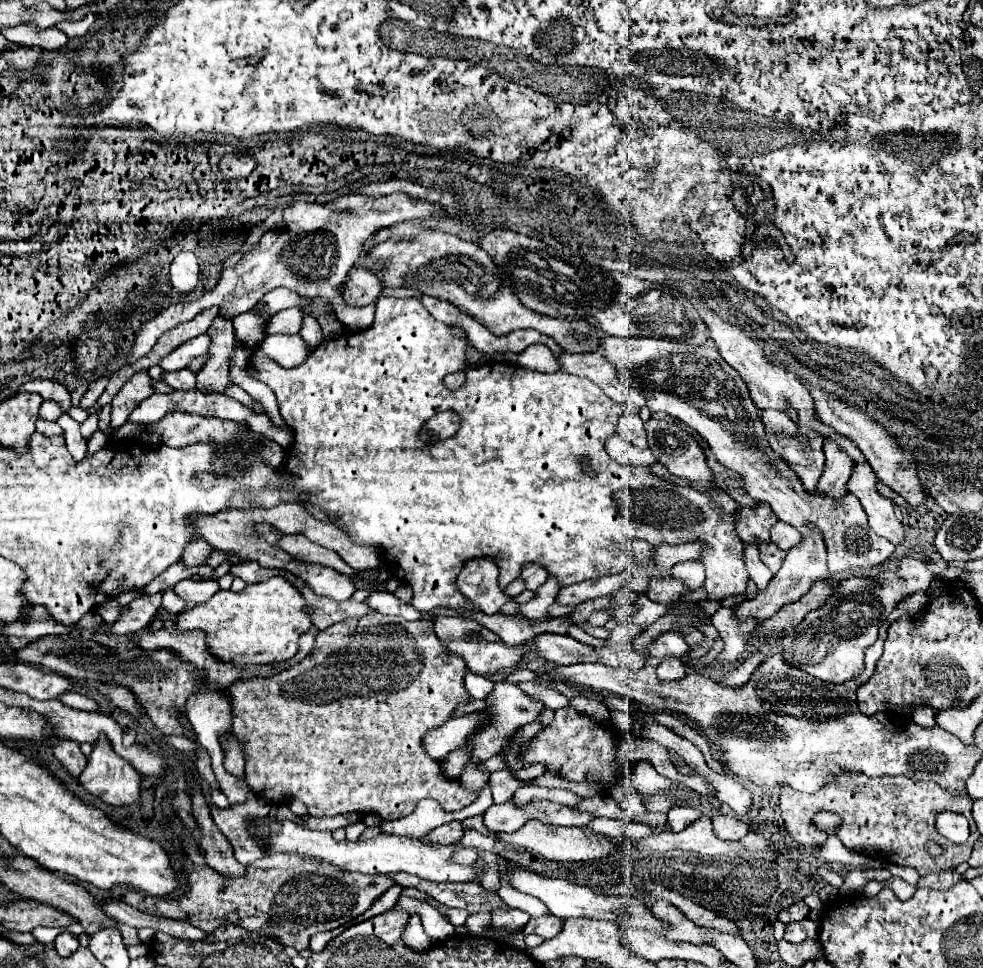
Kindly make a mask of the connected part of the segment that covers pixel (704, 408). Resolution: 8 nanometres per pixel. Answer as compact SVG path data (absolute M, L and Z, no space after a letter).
M607 336L601 340L601 354L617 364L619 372L625 370L631 384L645 396L651 412L663 410L695 428L707 440L717 460L743 476L745 490L751 498L767 502L779 520L795 526L799 532L811 534L809 524L817 526L827 546L830 574L853 568L873 568L891 558L895 546L869 528L867 514L855 494L849 492L837 500L813 496L803 488L791 466L771 452L761 421L774 434L793 434L793 422L779 410L763 410L759 418L759 410L751 404L751 396L747 396L743 380L739 380L739 374L719 356L713 344L689 346L659 338Z

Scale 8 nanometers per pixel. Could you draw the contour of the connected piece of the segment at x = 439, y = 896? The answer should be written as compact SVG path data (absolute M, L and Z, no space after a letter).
M393 872L391 878L399 886L417 888L417 890L433 896L435 900L439 900L447 906L463 908L469 914L473 914L473 912L491 912L495 908L507 908L501 902L499 894L485 892L475 882L443 882L443 884L437 884L437 882L429 882L429 880L419 880L415 876L407 876L407 872Z

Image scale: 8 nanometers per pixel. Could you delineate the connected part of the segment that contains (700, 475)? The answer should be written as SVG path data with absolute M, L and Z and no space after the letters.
M651 418L645 422L645 430L647 430L649 448L671 474L685 478L689 482L695 482L695 480L713 482L713 470L707 464L707 456L703 452L703 448L699 446L699 442L695 440L695 436L689 430L683 430L683 424L679 424L679 420L675 422L675 418L665 418L665 420Z

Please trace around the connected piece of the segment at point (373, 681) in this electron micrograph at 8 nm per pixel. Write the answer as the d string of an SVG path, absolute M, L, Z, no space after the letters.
M367 614L363 618L347 618L335 624L335 634L337 634L337 650L331 646L323 646L323 640L317 640L313 646L311 654L301 660L299 664L289 668L289 688L273 688L271 678L249 678L249 680L235 680L231 688L227 688L227 698L231 700L231 710L233 710L233 726L229 730L229 740L239 740L243 744L243 754L247 756L247 768L245 768L245 782L247 786L259 794L263 800L269 804L281 804L281 802L291 802L291 800L301 800L309 808L309 814L315 818L325 818L325 816L339 816L339 814L373 814L377 812L383 820L399 820L409 814L413 814L417 802L421 798L433 798L441 804L445 812L455 812L465 806L469 806L477 796L473 796L469 790L461 788L457 780L447 780L443 776L439 762L429 758L421 746L421 738L427 730L441 726L443 722L449 720L449 714L459 702L467 702L469 694L463 688L463 676L467 672L467 666L461 658L449 654L443 644L439 642L433 622L431 620L415 620L409 622L401 616L383 616L383 614Z

